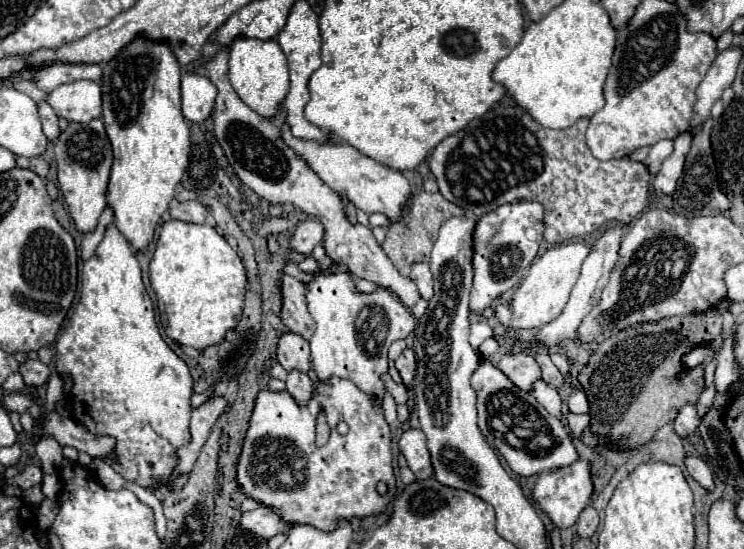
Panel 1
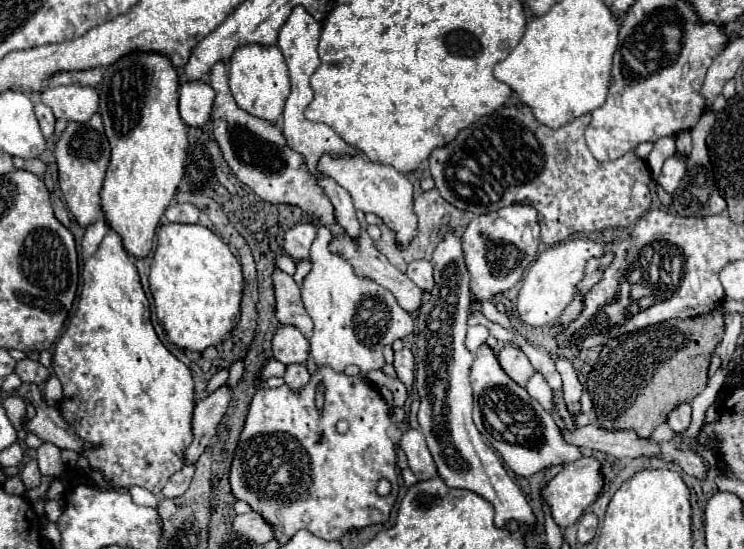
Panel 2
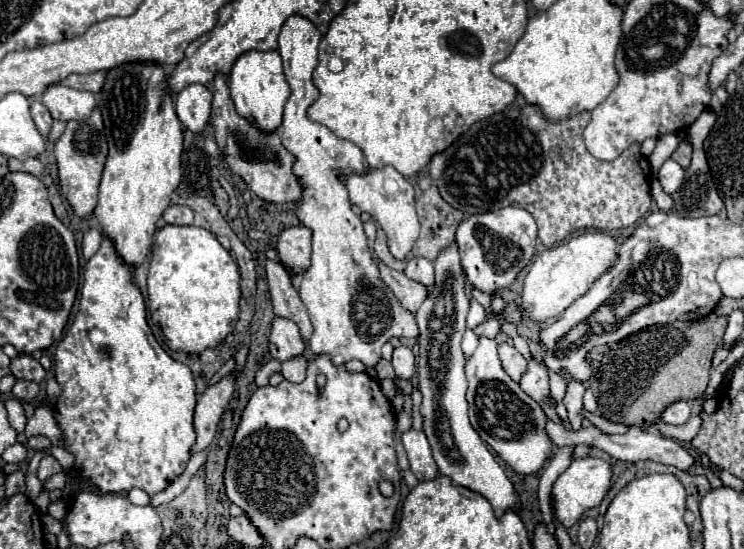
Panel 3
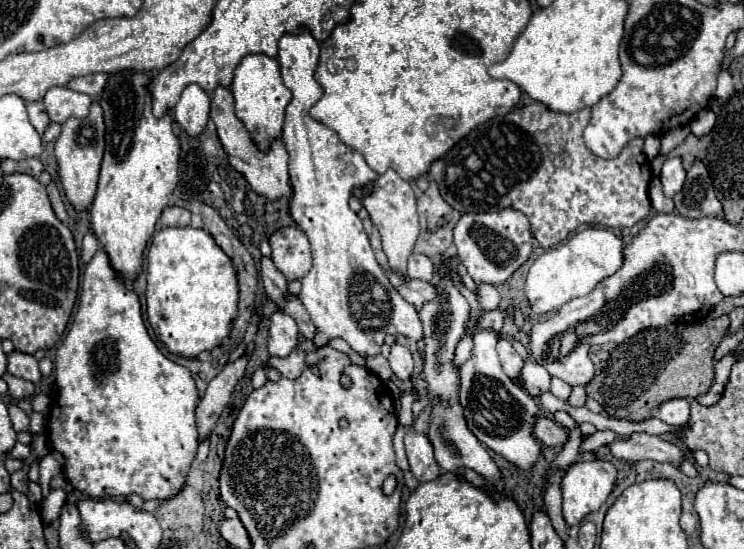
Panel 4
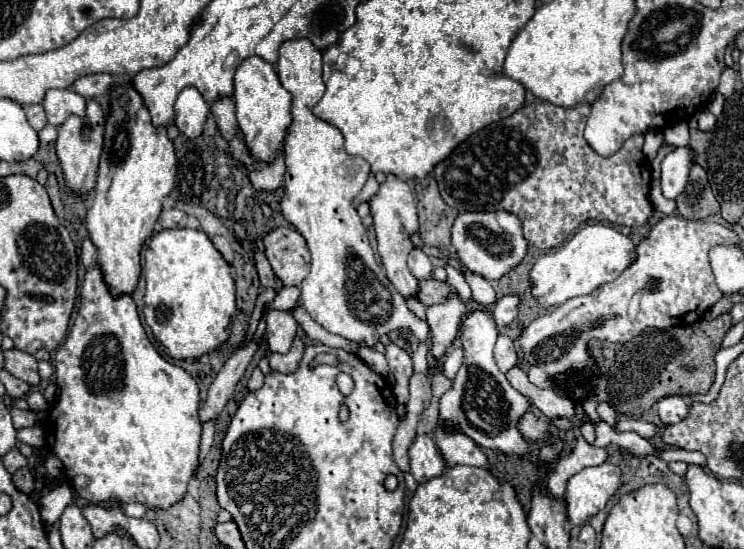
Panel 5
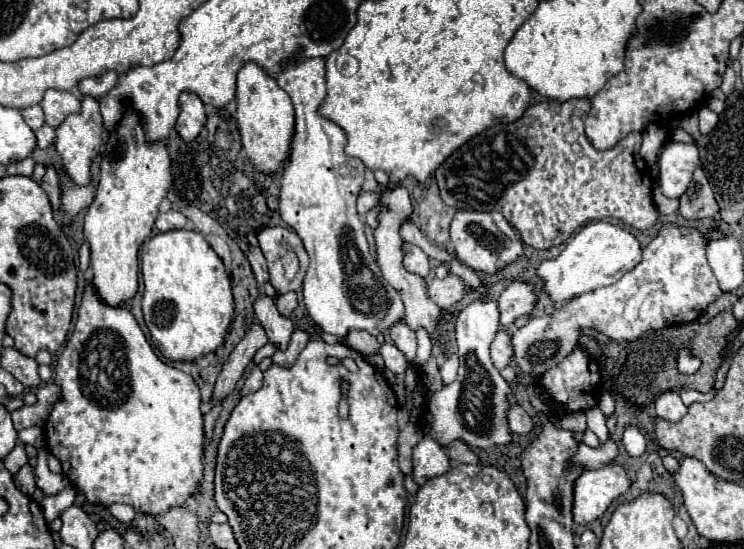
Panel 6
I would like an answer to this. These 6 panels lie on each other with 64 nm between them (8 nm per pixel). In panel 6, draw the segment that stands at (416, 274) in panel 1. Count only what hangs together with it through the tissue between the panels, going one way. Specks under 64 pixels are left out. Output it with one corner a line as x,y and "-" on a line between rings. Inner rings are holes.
406,244
406,256
404,256
404,264
408,272
420,274
420,276
428,276
430,272
430,260
428,256
414,244

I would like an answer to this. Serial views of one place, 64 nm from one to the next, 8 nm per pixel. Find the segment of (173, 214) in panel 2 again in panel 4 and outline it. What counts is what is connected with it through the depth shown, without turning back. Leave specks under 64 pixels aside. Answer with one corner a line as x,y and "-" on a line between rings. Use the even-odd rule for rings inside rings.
168,206
164,208
160,222
164,226
188,226
190,224
190,212
180,206

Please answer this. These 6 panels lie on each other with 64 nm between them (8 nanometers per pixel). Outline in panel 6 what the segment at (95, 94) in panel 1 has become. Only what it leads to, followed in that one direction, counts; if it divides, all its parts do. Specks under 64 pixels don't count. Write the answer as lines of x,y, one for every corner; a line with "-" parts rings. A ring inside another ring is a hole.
46,90
44,100
40,102
46,114
46,124
52,128
58,128
64,118
72,112
80,112
80,98
72,92
60,92
60,90

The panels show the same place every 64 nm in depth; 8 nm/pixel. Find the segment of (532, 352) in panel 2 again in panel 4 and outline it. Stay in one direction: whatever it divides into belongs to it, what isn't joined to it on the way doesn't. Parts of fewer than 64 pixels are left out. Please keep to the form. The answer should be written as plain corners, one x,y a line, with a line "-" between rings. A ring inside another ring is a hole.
552,378
552,386
550,386
550,392
556,396
556,398
560,398
560,400
566,400
568,398
568,394
570,394
570,386
566,384
566,382
562,382
560,378

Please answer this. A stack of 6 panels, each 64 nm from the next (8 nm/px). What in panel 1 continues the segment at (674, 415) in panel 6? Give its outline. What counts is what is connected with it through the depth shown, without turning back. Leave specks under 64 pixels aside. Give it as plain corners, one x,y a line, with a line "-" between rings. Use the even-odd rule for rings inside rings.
686,404
686,406
680,408
680,412
678,412
676,420
674,420
674,430
676,430
678,436
686,438
686,436
690,436
690,434
694,434
698,430
700,422
702,422
702,418
698,416
696,406

